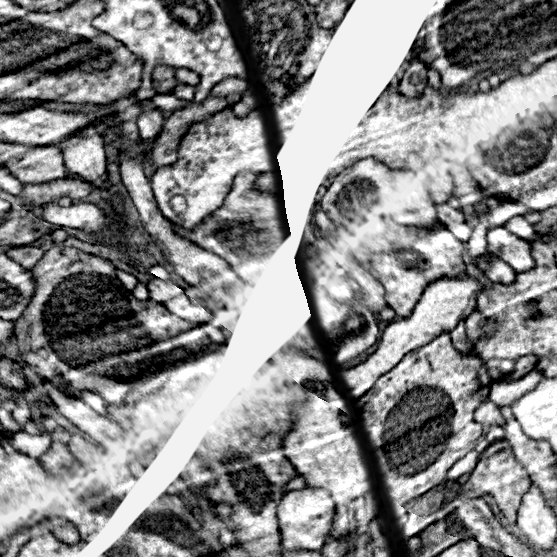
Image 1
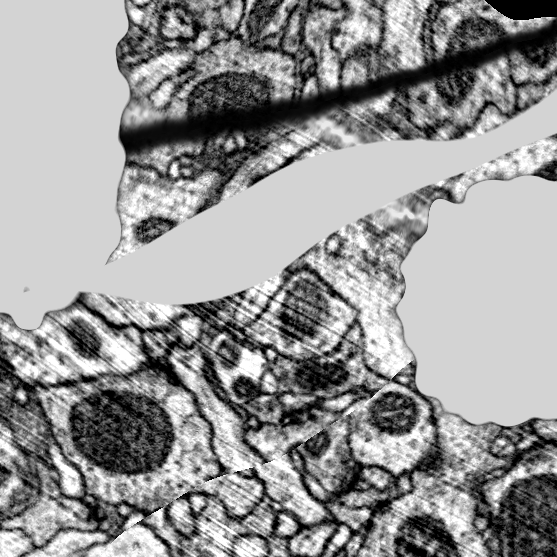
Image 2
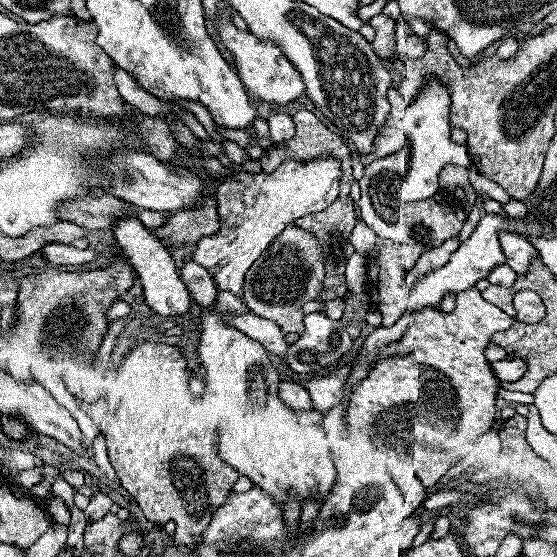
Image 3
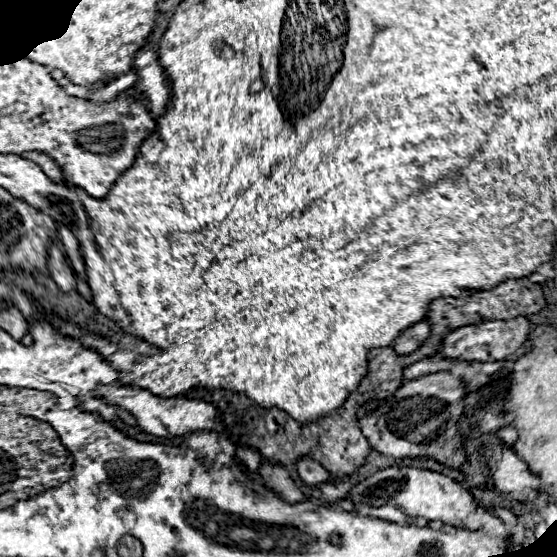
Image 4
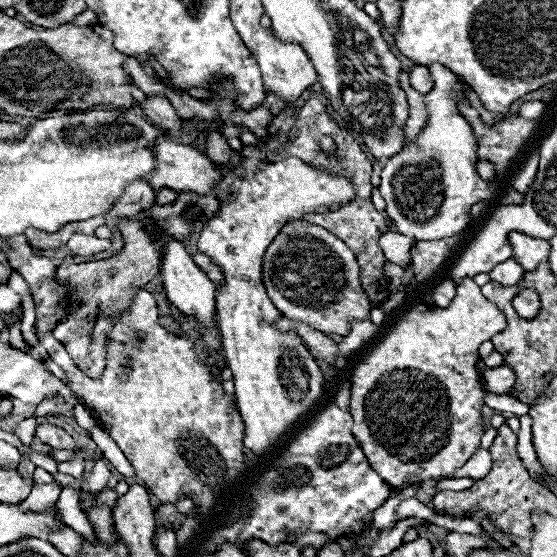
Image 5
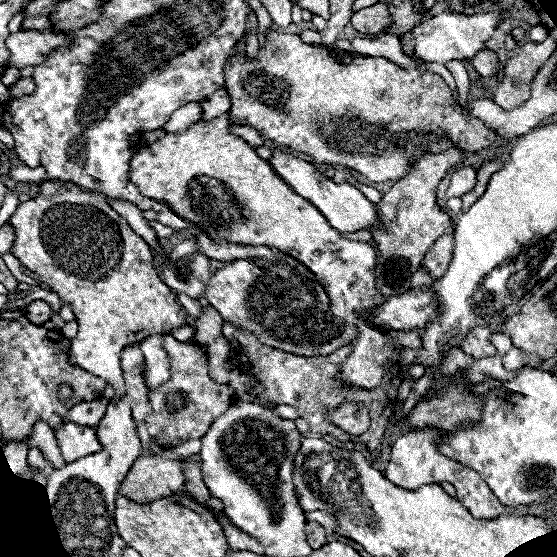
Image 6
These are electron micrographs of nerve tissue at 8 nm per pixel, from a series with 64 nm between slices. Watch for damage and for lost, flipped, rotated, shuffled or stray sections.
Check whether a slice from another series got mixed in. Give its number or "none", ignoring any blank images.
4

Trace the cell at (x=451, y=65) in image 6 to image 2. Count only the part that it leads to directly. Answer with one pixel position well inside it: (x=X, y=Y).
(x=204, y=38)

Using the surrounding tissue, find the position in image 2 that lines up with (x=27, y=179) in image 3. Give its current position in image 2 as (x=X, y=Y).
(x=379, y=44)

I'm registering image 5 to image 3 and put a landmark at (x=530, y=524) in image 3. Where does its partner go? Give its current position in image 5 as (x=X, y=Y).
(x=500, y=551)

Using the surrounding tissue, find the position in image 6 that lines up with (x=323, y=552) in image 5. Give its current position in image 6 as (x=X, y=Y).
(x=20, y=76)

